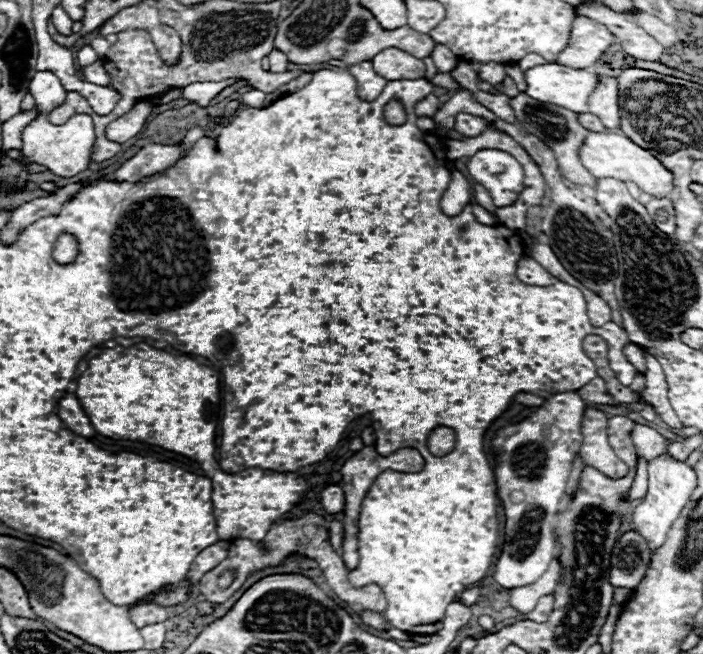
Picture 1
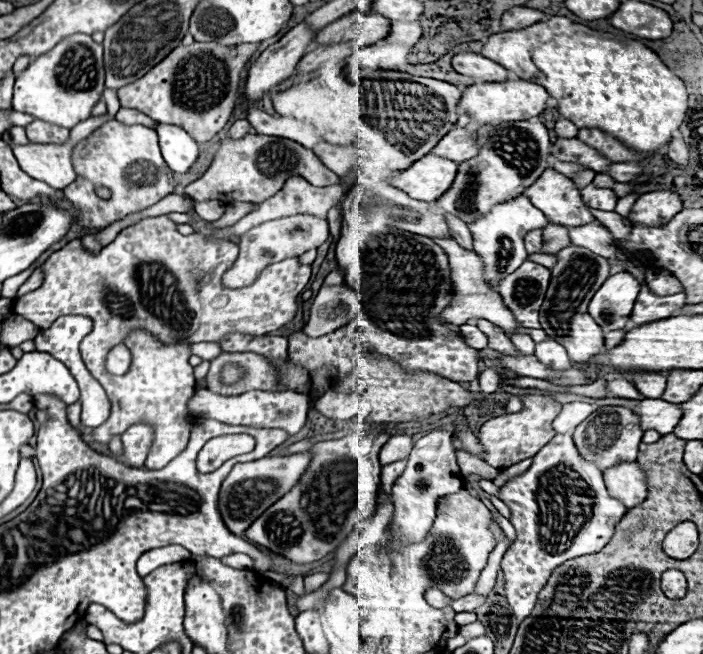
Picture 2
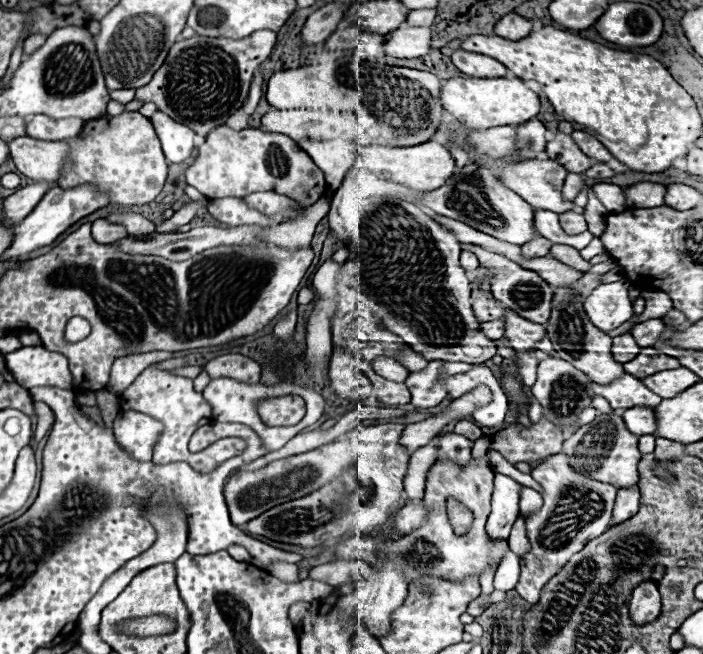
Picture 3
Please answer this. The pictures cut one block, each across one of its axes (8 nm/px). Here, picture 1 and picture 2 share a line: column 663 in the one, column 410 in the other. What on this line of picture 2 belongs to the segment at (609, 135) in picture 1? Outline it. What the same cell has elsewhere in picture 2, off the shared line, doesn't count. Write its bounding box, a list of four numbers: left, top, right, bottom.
[390,152,458,202]

